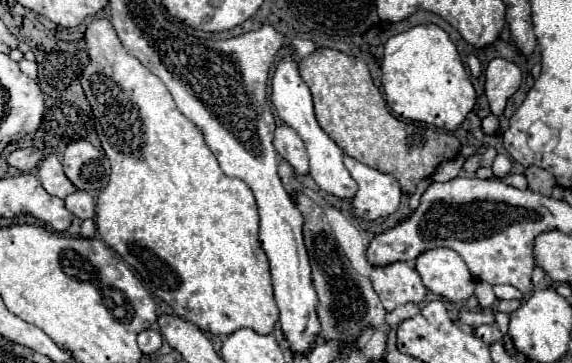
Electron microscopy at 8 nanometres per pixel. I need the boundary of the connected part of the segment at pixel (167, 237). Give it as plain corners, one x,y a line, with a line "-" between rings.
97,17
97,19
93,19
89,25
87,25
87,29
85,29
85,33
83,33
83,39
85,39
85,43
87,43
87,51
89,51
89,57
91,57
91,61
89,61
89,65
85,67
85,71
83,71
83,77
81,77
81,85
83,85
83,91
85,91
85,95
87,95
87,99
89,99
89,103
91,103
91,109
93,109
93,113
95,113
95,129
97,129
97,135
99,135
99,139
101,139
101,145
103,145
103,149
105,149
105,155
107,155
107,159
111,161
111,177
109,177
109,183
107,183
107,187
99,193
99,197
97,197
97,217
95,217
95,223
97,223
97,231
99,231
99,235
101,235
101,239
111,247
111,249
115,249
119,255
121,255
121,259
125,261
125,263
129,263
137,273
139,273
139,277
143,279
143,283
145,283
145,287
153,293
153,295
157,295
157,297
161,297
165,303
169,303
171,305
171,309
175,311
175,315
179,315
181,319
185,319
185,321
191,321
193,325
197,325
199,329
203,329
203,331
209,331
209,333
213,333
213,335
231,335
233,331
237,331
237,329
243,329
243,327
249,327
249,329
253,329
255,333
259,333
259,335
269,335
273,329
275,329
275,323
279,321
279,309
277,309
277,305
275,305
275,299
273,299
273,287
271,287
271,275
269,275
269,261
267,261
267,255
263,253
263,249
261,249
261,245
259,245
259,239
257,239
257,231
259,231
259,215
257,215
257,205
255,205
255,197
253,197
253,193
251,193
251,189
241,181
241,179
235,179
235,177
227,177
223,171
221,171
221,167
219,167
219,163
217,163
217,159
215,159
215,155
207,149
207,145
205,145
205,141
203,141
203,135
199,133
199,129
195,129
195,125
191,123
191,121
187,121
187,117
183,117
183,113
177,109
177,105
175,105
175,101
173,101
173,97
171,97
171,93
167,91
167,87
163,85
163,81
159,81
159,77
155,77
145,65
141,65
135,57
131,57
125,49
123,49
123,45
121,45
121,41
119,41
119,37
117,37
117,33
115,33
115,29
113,29
113,25
111,25
111,21
109,19
103,19
103,17

